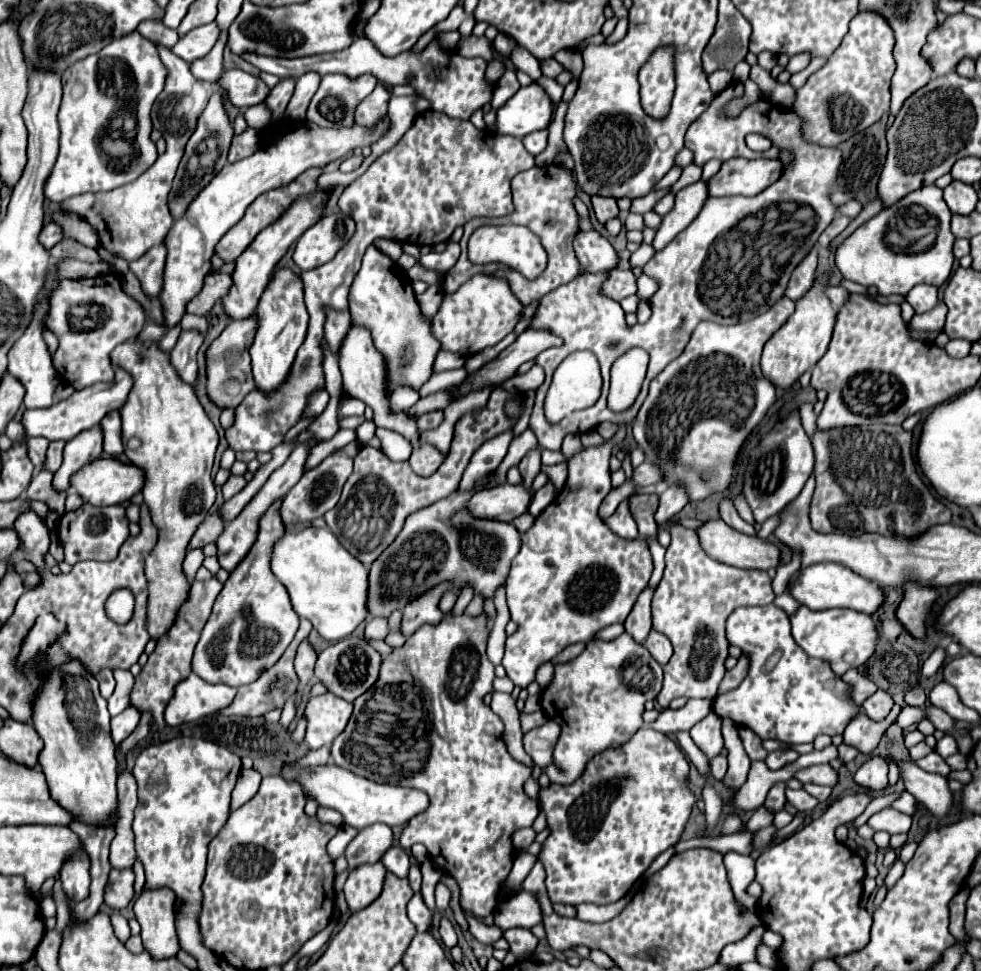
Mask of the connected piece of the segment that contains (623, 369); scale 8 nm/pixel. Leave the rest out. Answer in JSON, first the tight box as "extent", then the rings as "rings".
{"extent":[608,348,648,412],"rings":[[[630,348],[624,352],[610,370],[610,394],[608,406],[612,412],[628,410],[638,398],[640,386],[646,376],[648,354],[642,348]]]}

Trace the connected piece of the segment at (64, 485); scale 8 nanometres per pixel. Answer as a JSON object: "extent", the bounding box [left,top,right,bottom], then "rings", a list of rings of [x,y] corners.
{"extent":[54,424,102,490],"rings":[[[96,424],[94,428],[88,428],[86,432],[80,432],[74,440],[66,442],[62,468],[54,474],[54,488],[68,490],[70,476],[78,468],[82,468],[82,464],[90,464],[90,460],[96,460],[100,456],[102,456],[102,428]]]}

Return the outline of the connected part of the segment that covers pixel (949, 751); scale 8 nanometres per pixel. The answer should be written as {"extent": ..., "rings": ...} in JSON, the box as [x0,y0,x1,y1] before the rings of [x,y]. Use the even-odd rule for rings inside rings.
{"extent":[936,736,958,758],"rings":[[[948,736],[942,738],[942,740],[936,744],[936,752],[942,754],[944,758],[956,754],[956,752],[958,752],[958,748],[956,748],[956,740],[952,740],[952,738],[948,738]]]}

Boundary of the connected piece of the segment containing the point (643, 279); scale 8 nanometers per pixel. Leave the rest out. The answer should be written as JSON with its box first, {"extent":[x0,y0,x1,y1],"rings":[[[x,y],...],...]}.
{"extent":[638,274,658,300],"rings":[[[642,274],[642,276],[638,278],[638,296],[640,296],[640,298],[648,300],[656,290],[658,290],[658,280],[654,280],[654,278],[646,276],[646,274]]]}

